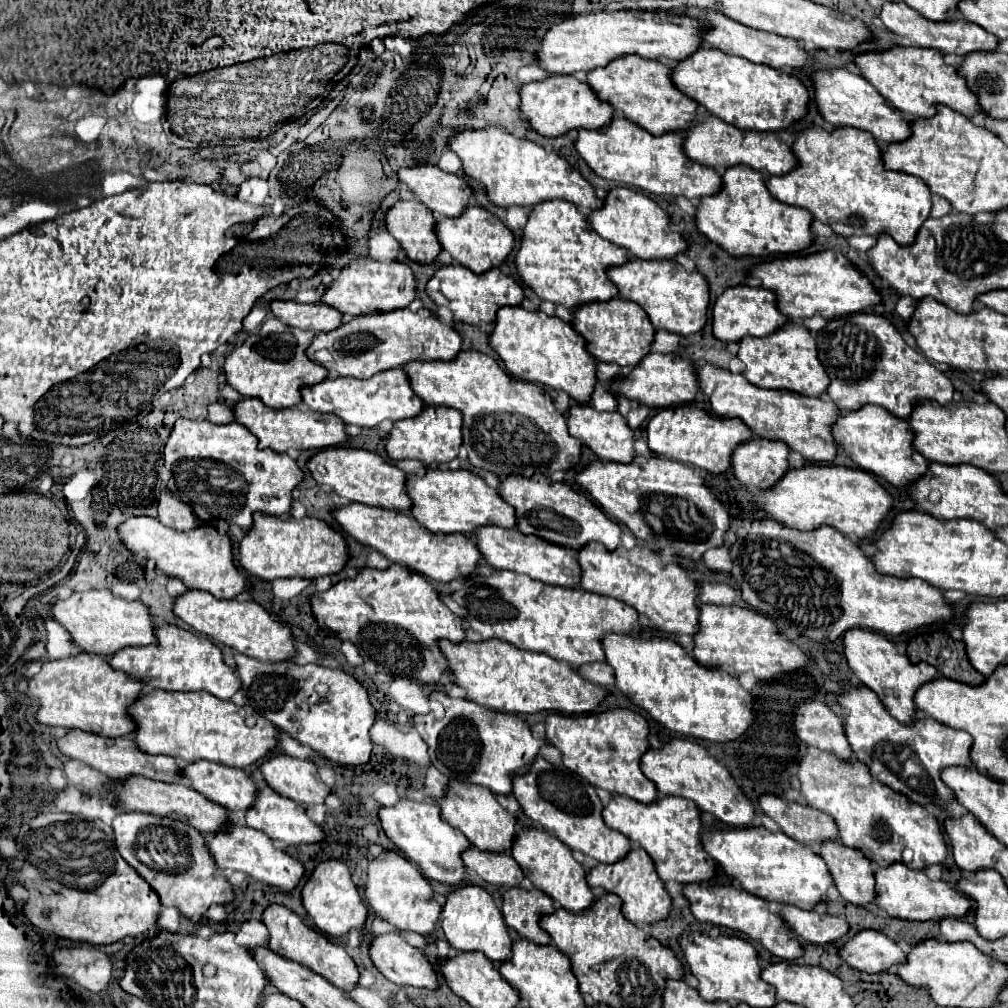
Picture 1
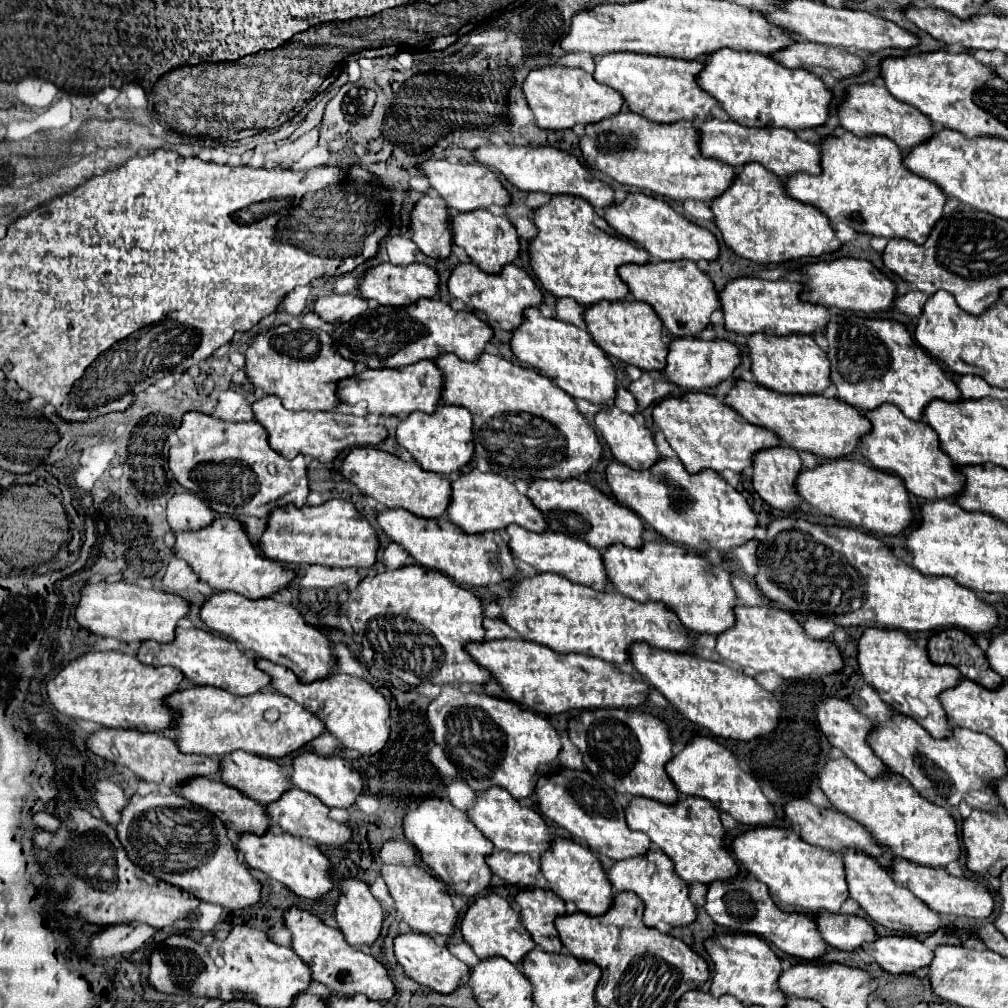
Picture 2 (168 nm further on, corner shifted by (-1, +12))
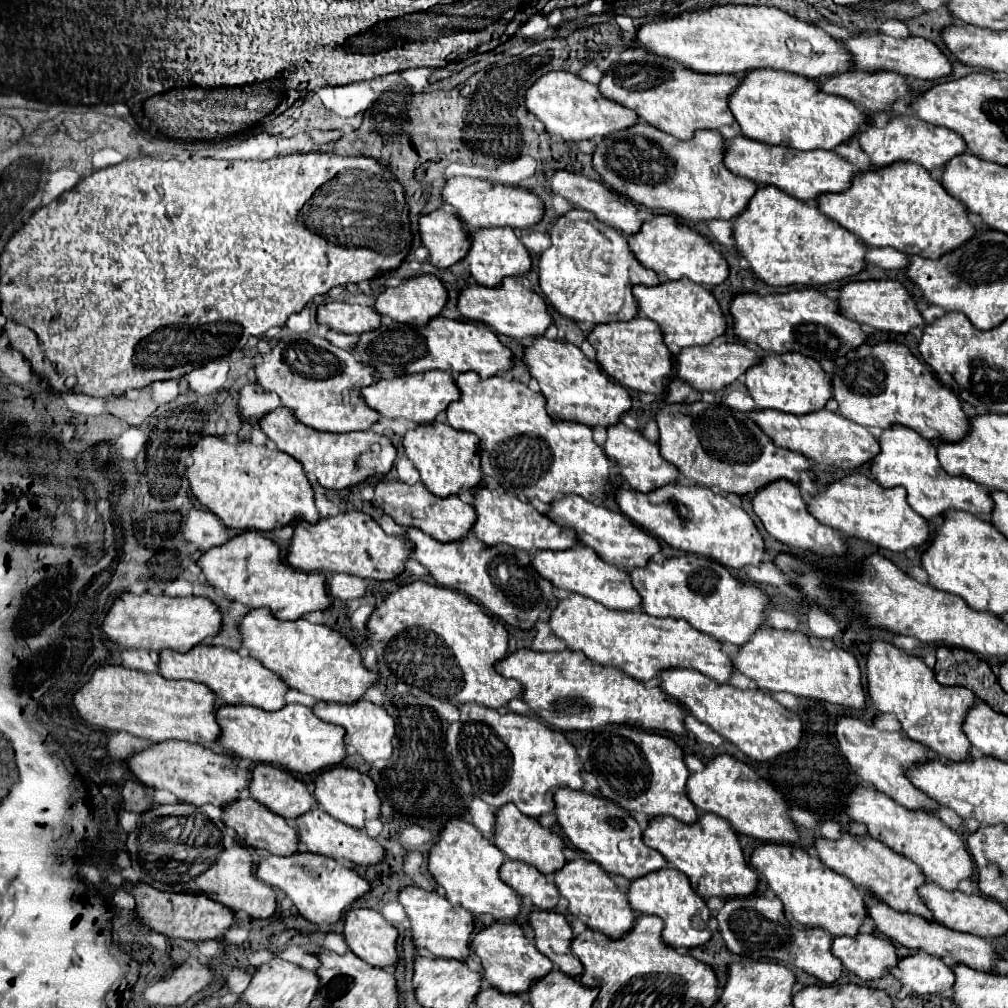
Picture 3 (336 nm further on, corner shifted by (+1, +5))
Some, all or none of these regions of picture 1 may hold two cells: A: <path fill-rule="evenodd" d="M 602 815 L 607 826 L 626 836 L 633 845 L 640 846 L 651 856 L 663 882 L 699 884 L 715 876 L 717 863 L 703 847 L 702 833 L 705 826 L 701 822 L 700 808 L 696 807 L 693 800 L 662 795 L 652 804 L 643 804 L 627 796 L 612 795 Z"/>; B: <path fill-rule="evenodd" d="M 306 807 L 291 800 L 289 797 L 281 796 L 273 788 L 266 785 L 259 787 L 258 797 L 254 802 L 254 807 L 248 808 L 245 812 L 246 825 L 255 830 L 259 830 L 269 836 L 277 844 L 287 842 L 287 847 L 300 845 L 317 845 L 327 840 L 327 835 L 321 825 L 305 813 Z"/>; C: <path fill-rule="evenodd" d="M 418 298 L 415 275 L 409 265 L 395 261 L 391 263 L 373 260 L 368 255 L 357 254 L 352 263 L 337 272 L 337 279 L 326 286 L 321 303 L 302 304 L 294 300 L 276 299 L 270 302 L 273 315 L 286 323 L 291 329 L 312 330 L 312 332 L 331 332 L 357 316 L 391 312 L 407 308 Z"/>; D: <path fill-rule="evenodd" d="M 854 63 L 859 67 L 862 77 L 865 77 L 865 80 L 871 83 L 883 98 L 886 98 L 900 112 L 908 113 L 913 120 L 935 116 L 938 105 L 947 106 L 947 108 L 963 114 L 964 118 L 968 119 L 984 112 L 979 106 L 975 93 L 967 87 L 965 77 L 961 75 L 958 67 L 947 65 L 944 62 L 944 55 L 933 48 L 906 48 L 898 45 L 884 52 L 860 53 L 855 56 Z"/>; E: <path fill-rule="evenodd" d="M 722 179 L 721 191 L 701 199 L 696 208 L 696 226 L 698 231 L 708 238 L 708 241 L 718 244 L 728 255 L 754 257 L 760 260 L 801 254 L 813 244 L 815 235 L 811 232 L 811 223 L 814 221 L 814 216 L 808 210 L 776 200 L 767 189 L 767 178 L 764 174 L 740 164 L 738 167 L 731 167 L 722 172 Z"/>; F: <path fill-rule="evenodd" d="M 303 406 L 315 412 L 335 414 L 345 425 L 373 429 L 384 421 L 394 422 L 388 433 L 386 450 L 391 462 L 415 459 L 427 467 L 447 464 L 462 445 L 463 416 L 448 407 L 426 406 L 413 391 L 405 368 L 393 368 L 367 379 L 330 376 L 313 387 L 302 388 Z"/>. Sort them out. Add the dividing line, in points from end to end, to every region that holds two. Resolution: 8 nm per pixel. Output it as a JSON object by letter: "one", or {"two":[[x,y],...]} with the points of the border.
{"A":"one","B":"one","C":{"two":[[321,303],[336,308],[342,314],[344,320]]},"D":"one","E":"one","F":{"two":[[426,406],[417,415],[394,422]]}}

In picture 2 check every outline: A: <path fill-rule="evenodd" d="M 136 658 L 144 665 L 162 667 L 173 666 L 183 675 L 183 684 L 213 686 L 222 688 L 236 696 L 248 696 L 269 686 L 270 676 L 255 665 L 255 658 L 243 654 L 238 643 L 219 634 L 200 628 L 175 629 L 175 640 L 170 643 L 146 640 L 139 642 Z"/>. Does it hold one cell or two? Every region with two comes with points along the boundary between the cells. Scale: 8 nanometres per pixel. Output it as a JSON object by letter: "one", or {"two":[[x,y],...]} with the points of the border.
{"A":"one"}

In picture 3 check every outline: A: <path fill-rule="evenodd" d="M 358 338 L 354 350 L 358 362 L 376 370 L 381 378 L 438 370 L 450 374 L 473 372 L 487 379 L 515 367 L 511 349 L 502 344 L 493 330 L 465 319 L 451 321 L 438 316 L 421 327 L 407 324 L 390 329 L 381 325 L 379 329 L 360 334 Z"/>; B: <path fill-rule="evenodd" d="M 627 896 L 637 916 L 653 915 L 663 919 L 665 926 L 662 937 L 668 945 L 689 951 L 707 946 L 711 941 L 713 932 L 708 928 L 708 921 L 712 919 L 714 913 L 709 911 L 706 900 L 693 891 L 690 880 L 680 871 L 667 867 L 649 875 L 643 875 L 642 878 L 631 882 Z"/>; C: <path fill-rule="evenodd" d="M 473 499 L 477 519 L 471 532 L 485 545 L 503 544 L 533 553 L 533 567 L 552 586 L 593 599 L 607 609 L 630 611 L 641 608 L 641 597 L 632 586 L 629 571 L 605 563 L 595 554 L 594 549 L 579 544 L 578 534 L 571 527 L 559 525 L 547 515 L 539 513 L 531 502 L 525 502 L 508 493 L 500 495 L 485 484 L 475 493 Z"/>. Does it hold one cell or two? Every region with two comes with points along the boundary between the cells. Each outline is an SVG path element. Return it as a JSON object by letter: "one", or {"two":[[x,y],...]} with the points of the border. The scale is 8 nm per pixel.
{"A":"one","B":"one","C":{"two":[[579,544],[564,550],[543,549],[533,553]]}}

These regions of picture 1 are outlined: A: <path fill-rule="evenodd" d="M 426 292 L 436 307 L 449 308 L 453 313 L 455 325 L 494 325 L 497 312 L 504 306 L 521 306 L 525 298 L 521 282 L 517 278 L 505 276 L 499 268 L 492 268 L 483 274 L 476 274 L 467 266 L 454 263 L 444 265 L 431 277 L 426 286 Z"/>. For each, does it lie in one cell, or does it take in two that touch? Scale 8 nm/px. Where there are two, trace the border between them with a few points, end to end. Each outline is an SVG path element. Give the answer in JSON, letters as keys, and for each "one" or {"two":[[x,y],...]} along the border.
{"A":"one"}

